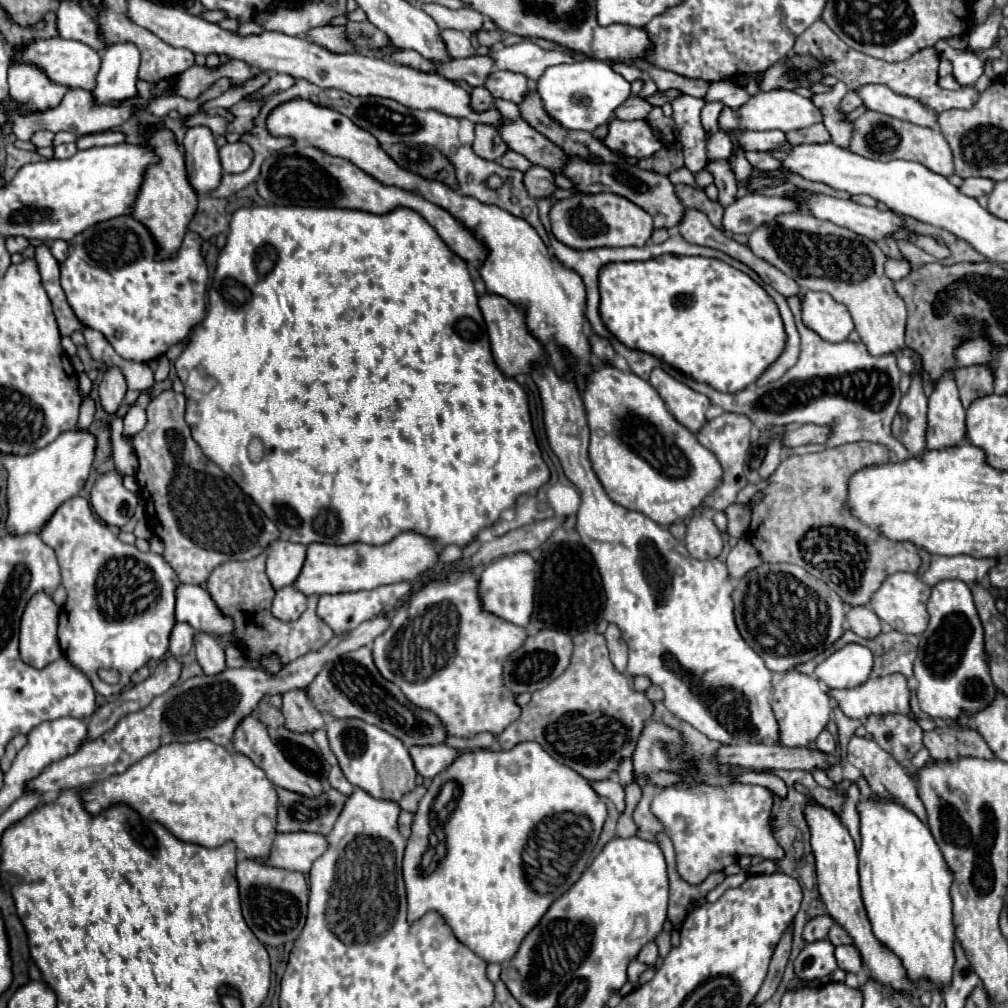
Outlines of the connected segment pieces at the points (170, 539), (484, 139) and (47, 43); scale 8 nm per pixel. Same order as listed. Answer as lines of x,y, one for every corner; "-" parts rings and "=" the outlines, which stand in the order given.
173,389
153,397
147,425
131,441
139,469
135,473
145,503
149,529
165,543
163,557
177,569
181,583
205,585
211,571
225,561
253,559
281,537
275,523
239,485
211,463
185,423
185,397
=
475,125
475,141
473,151
489,161
497,161
507,153
507,145
501,139
501,133
491,125
=
61,37
37,39
33,45
23,49
23,61
33,61
35,65
41,65
41,69
45,69
45,73
49,73
49,79
55,83
61,83
67,87
79,87
87,91
95,87
95,79
101,69
101,55
95,49
91,49
81,41
61,39

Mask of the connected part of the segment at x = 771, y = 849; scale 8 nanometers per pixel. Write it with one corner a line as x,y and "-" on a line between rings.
701,783
689,791
675,787
663,789
653,799
651,809
675,845
679,875
687,883
699,885
709,873
723,871
741,855
763,859
783,857
769,825
771,805
773,793
759,785
733,783
731,787
711,787

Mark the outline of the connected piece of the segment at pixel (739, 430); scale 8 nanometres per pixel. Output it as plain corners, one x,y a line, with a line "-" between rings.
723,413
715,419
711,419
705,429
701,429
701,433
697,433
697,439
701,441
701,445
705,445
709,451
715,453
715,457
721,461
721,467
725,469
725,477
723,477
723,483
721,483
721,489
717,489
717,493
711,493
707,499
705,499
705,505
699,509
725,509
729,507
735,499
737,499
737,493
747,485
747,479
743,475
743,465
745,465
745,457
747,457
747,451
749,451
749,443
751,443
751,419
747,415
739,415
739,413

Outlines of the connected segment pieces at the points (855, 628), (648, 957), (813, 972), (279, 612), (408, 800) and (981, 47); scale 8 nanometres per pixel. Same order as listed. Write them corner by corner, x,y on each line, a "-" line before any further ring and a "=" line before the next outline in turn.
851,607
847,613
847,623
853,633
865,639
875,639
881,635
881,619
867,607
=
653,941
647,943
647,945
641,949
641,953
637,955
637,961
645,963
645,965
655,965
655,963
657,963
657,945
655,945
=
829,939
807,943
795,959
795,975
799,979
819,979
837,969
835,945
=
289,587
277,591
271,605
271,613
275,619
287,623
287,621
297,621
305,611
305,607
307,607
307,597
295,587
=
419,785
417,789
413,789
413,793
407,793
401,801
399,801
399,807
401,809
405,809
405,811
411,811
411,813
415,813
417,811
417,805
419,805
419,801
421,801
421,797
425,795
425,787
423,785
=
995,9
995,13
989,15
989,19
987,19
983,25
977,25
977,27
971,29
971,33
969,33
969,45
967,45
967,47
969,47
975,55
979,55
979,53
983,53
985,49
989,49
991,45
995,45
997,31
999,31
999,27
1001,27
1001,19
1003,19
1001,11

